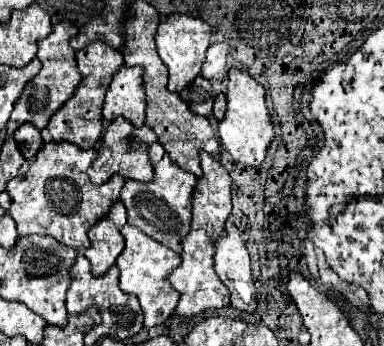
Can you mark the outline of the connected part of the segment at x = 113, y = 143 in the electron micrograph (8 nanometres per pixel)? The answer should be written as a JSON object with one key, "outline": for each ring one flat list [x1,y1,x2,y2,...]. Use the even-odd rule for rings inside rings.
{"outline":[[116,118,110,122,110,126,106,128,104,136,102,136,102,142,100,142,100,150,102,154,108,158,108,160,100,160,96,166,92,166,92,176,98,184,106,182,112,174,122,174,126,178,132,178,132,180,142,180,142,182,148,182,152,178,152,166,150,166,150,160,148,160,148,146,156,142,156,134,152,132,152,128,148,126,142,126,142,128,136,128,132,126,130,122,126,122,124,118]]}

